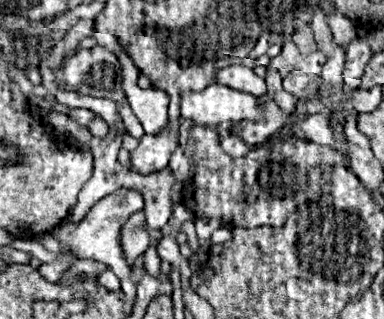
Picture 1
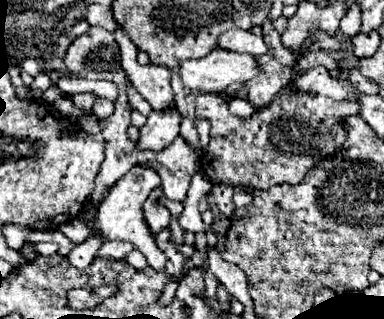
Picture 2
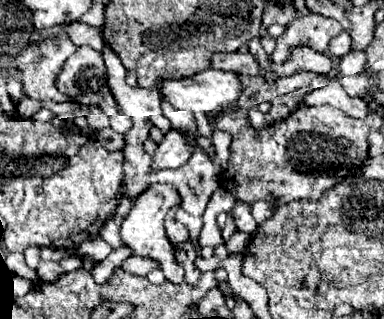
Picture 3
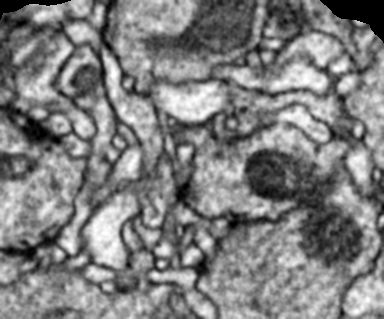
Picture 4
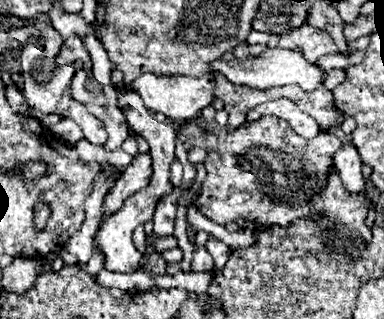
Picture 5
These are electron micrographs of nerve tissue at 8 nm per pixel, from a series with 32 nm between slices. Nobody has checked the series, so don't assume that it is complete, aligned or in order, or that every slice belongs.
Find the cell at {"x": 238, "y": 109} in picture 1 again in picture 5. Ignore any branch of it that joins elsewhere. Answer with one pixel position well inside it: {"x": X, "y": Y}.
{"x": 180, "y": 98}

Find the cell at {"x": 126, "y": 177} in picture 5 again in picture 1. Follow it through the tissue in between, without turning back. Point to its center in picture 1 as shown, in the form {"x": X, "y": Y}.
{"x": 154, "y": 153}

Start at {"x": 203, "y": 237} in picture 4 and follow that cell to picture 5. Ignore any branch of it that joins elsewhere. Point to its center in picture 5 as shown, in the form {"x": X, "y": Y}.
{"x": 220, "y": 253}

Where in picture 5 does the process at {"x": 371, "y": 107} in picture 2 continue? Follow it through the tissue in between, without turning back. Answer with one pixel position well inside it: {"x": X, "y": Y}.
{"x": 347, "y": 162}

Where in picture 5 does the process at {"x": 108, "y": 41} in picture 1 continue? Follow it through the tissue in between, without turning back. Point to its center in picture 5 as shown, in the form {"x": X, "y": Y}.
{"x": 67, "y": 24}

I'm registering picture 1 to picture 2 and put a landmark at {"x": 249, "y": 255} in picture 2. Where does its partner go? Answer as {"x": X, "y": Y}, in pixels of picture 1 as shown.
{"x": 221, "y": 291}

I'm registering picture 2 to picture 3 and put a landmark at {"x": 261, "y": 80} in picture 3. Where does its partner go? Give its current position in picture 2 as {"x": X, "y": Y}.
{"x": 272, "y": 59}

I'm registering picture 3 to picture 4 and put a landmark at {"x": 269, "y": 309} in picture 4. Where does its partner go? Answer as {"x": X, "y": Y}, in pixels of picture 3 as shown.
{"x": 317, "y": 289}

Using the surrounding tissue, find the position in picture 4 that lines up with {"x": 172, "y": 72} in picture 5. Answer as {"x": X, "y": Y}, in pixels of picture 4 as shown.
{"x": 183, "y": 78}

